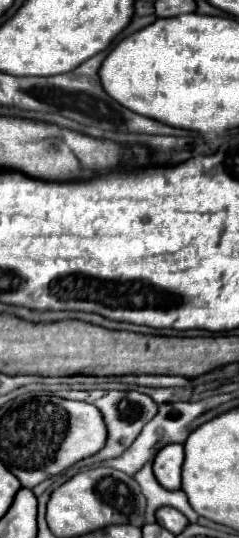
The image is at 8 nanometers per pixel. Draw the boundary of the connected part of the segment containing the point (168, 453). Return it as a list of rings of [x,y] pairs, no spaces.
[[[169,444],[153,460],[153,472],[161,486],[167,490],[181,488],[181,464],[183,464],[183,444]]]

